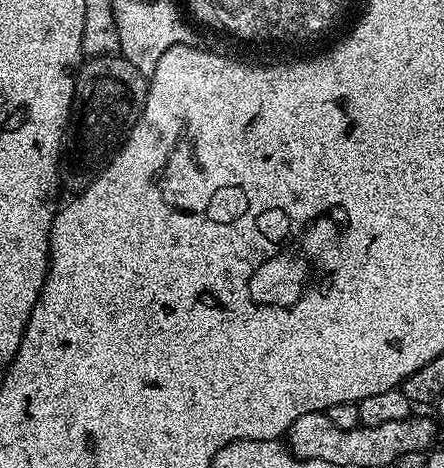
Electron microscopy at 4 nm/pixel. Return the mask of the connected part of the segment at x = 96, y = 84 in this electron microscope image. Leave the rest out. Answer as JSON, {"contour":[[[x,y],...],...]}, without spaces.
{"contour":[[[116,54],[89,57],[77,69],[72,117],[62,147],[63,165],[60,167],[60,185],[65,191],[69,190],[69,195],[75,196],[90,188],[119,150],[121,142],[140,119],[146,104],[148,83],[146,75],[138,72],[130,60]]]}

